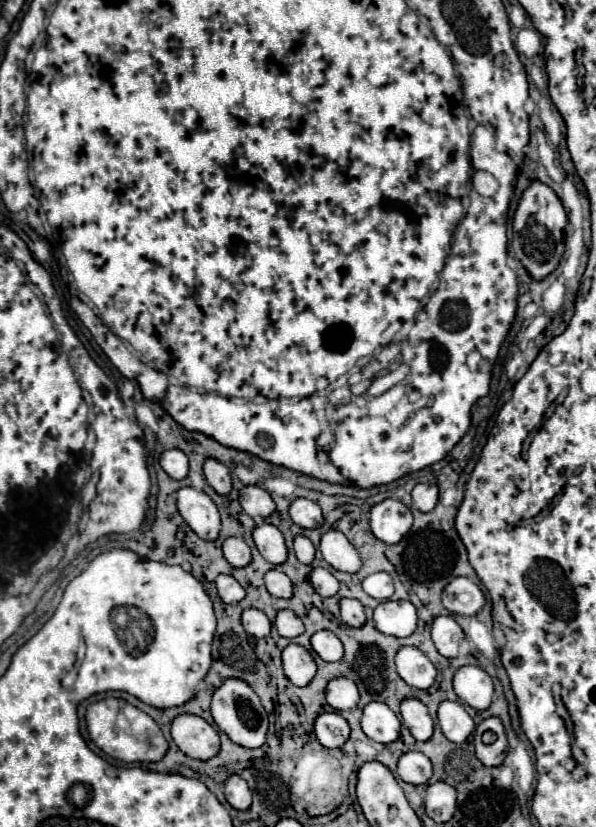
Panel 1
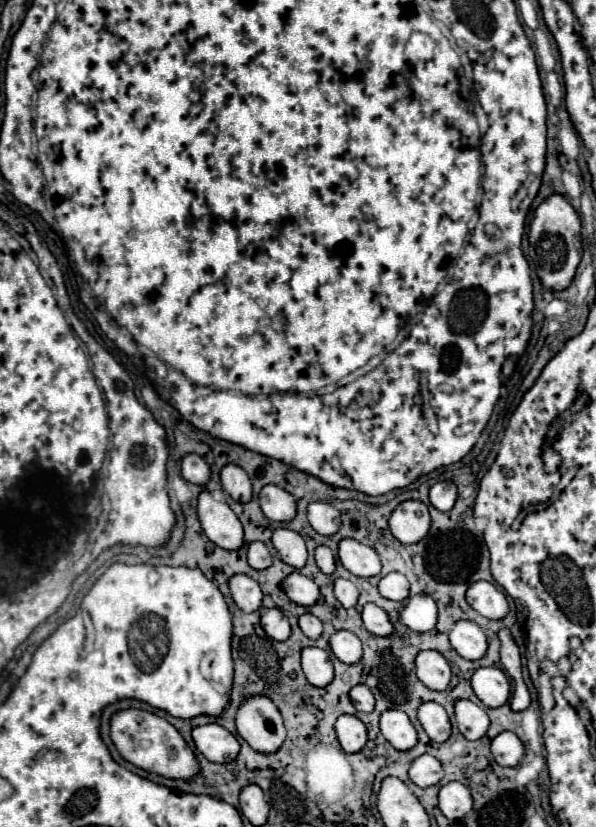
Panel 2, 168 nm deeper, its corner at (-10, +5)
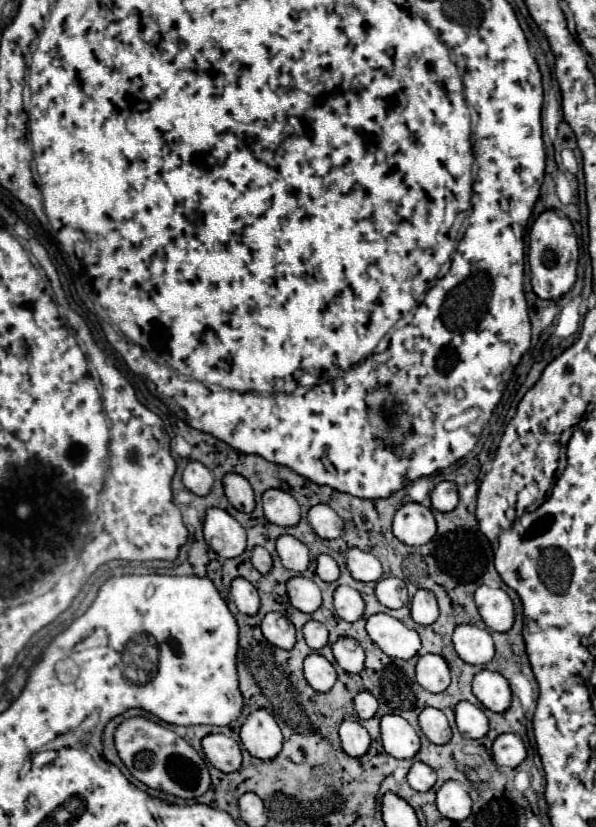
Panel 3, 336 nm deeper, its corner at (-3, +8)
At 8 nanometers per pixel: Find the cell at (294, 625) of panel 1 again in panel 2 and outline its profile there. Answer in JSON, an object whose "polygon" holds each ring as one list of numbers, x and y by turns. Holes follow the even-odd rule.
{"polygon":[[305,612,305,614,299,616,299,628,301,628,303,634,305,634,307,638,311,638,311,640,319,638,321,632,323,632,323,624,321,624,321,620,319,620,317,616,313,616,311,612]]}

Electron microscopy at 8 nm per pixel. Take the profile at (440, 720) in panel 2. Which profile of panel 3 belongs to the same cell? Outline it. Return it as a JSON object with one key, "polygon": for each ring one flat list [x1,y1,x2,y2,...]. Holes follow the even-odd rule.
{"polygon":[[426,707,420,713,420,729,434,745,444,745,452,739,452,729,448,725,446,715,432,707]]}

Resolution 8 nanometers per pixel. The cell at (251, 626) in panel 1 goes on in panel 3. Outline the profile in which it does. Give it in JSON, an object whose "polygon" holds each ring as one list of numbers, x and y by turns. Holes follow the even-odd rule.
{"polygon":[[268,613,264,617,262,633,272,645,276,645,280,649,286,649,286,651,290,651,294,647,294,643,296,643,294,625,280,613]]}

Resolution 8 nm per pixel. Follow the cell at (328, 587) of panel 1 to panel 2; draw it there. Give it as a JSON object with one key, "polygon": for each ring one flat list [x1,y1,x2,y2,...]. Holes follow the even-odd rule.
{"polygon":[[337,578,337,580,335,580,335,596,337,596,337,600,339,600,345,608,351,608,351,606,357,604,359,592,357,592,357,588,353,586,351,580]]}

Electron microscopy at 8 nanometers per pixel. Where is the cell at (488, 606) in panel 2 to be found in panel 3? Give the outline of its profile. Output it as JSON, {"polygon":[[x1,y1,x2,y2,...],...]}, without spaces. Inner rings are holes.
{"polygon":[[480,585,476,589,476,605,484,619,484,623,498,631,506,633,514,625,514,603,504,589,494,589,488,585]]}

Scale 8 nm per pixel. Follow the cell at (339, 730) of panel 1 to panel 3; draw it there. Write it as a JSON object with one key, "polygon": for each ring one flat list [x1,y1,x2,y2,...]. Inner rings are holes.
{"polygon":[[346,719,340,725,340,741,342,741,344,751,352,757,366,755,370,749,370,743,372,743,368,731,354,719]]}

